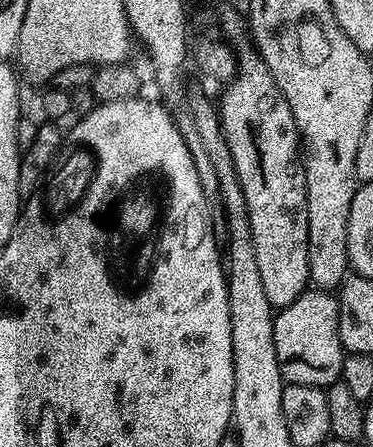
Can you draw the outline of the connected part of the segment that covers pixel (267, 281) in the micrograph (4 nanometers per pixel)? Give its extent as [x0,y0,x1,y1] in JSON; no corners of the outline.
[216,45,310,309]

